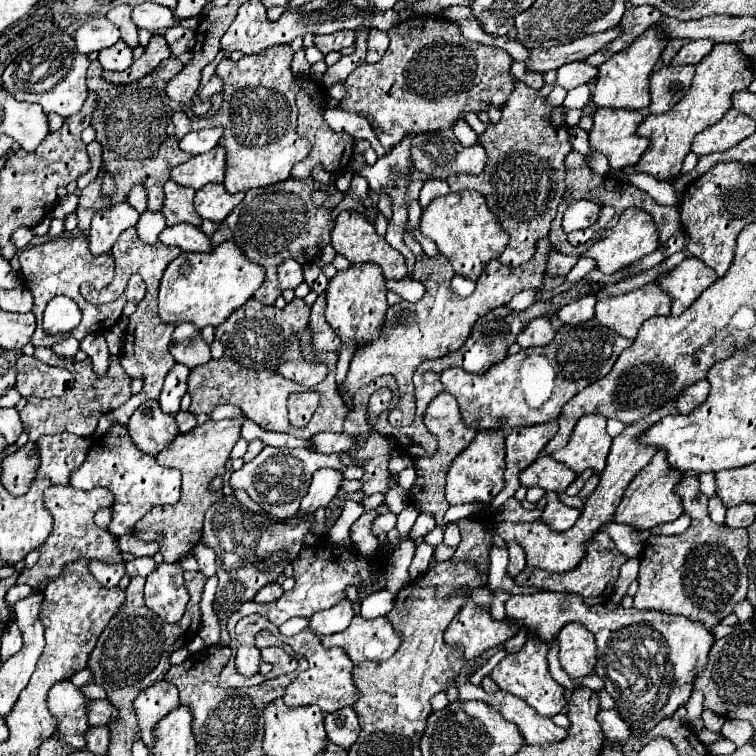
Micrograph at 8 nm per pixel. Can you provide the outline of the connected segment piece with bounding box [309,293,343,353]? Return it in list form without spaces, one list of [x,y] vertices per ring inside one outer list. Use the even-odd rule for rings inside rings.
[[[319,293],[317,301],[311,305],[309,329],[311,329],[311,341],[315,353],[323,353],[323,351],[339,353],[343,349],[339,335],[335,335],[333,327],[325,321],[325,293]]]

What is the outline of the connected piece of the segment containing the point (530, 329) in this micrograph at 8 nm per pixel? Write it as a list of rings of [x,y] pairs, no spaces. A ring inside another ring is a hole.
[[[547,317],[533,319],[517,337],[517,343],[521,347],[545,347],[555,337],[555,329]]]

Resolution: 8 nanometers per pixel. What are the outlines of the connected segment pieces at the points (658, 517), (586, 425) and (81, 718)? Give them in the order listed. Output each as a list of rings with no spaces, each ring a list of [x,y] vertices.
[[[657,451],[657,455],[649,461],[647,467],[643,467],[633,483],[627,487],[627,491],[623,493],[623,499],[613,515],[613,521],[615,523],[623,523],[623,525],[629,525],[633,527],[635,531],[641,531],[641,529],[651,529],[653,525],[659,525],[659,523],[667,523],[667,521],[675,521],[681,513],[683,513],[683,507],[681,507],[681,499],[673,493],[673,487],[681,481],[681,473],[679,471],[673,471],[669,465],[667,465],[667,459],[665,459],[665,453],[663,451]]]
[[[583,415],[565,447],[551,453],[551,457],[575,473],[583,473],[587,467],[603,471],[605,459],[611,447],[611,437],[605,431],[607,419],[603,415]]]
[[[69,681],[57,683],[47,695],[47,707],[57,719],[57,733],[73,749],[85,749],[83,733],[87,731],[87,699]]]

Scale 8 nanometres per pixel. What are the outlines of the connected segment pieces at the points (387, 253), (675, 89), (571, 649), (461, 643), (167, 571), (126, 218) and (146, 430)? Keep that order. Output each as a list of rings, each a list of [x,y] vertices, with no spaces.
[[[347,209],[347,211],[341,211],[335,219],[335,227],[331,231],[331,245],[335,247],[337,253],[343,253],[351,263],[365,263],[365,261],[373,261],[377,265],[381,265],[383,269],[383,275],[385,279],[403,279],[407,275],[407,263],[405,263],[405,257],[395,251],[387,241],[385,237],[381,237],[373,223],[367,221],[367,217],[355,209]]]
[[[663,65],[649,77],[651,113],[667,113],[687,93],[695,75],[695,65]]]
[[[567,623],[559,633],[559,663],[571,679],[589,675],[595,667],[595,637],[579,623]]]
[[[465,603],[447,627],[445,643],[461,649],[463,659],[471,661],[479,657],[485,649],[511,639],[517,633],[519,625],[521,623],[509,625],[509,621],[493,621],[487,609]]]
[[[161,563],[147,575],[145,605],[163,621],[175,623],[183,617],[189,593],[183,585],[183,569],[179,563]]]
[[[119,203],[113,209],[99,211],[93,217],[89,231],[89,249],[95,257],[109,253],[115,245],[121,231],[135,225],[139,221],[139,213],[129,203]]]
[[[153,399],[135,409],[135,413],[129,417],[127,431],[133,443],[151,455],[157,455],[179,433],[175,415],[165,413],[159,401]]]

